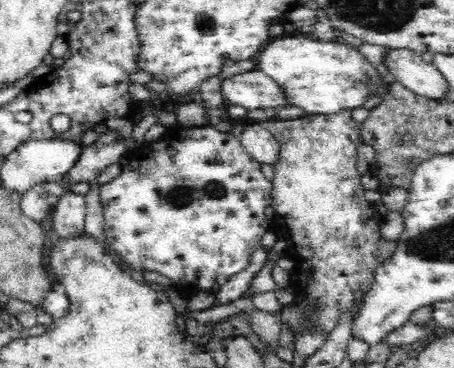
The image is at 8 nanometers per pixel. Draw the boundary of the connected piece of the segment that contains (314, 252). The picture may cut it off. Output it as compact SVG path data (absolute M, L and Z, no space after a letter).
M339 110L336 114L306 114L297 120L270 120L265 124L273 137L279 142L278 158L273 163L272 204L275 212L273 229L278 238L288 243L287 252L293 259L303 263L304 268L312 266L311 280L308 284L299 284L290 288L296 296L291 304L282 305L277 312L282 320L284 331L294 336L299 324L307 318L312 320L316 330L324 330L327 335L333 333L339 318L353 306L355 300L365 298L375 278L375 268L381 266L395 251L395 240L386 240L379 228L384 215L377 213L375 204L368 202L361 183L361 174L357 170L357 148L362 141L360 124L353 120L352 111Z

